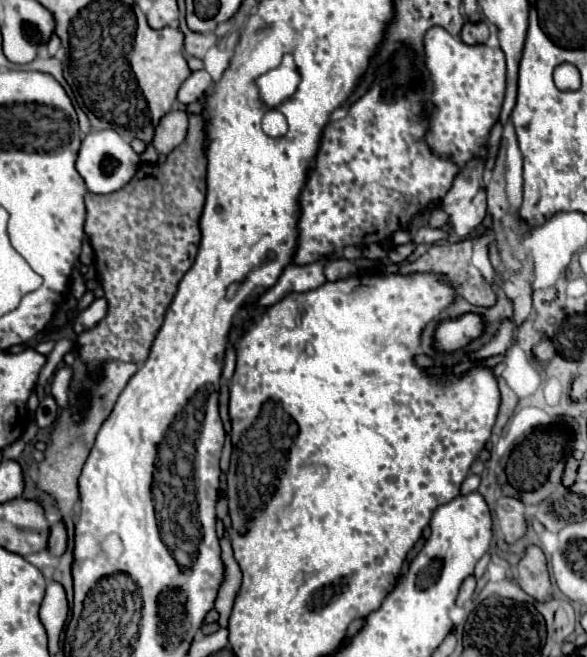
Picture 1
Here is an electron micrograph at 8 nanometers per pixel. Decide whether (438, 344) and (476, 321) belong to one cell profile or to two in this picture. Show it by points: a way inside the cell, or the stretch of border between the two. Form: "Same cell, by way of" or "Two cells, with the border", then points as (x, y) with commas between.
Same cell, by way of (475, 321)

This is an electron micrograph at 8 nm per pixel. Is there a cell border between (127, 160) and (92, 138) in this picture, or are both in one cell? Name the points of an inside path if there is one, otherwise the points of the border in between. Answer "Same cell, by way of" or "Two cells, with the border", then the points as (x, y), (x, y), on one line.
Same cell, by way of (111, 144)

